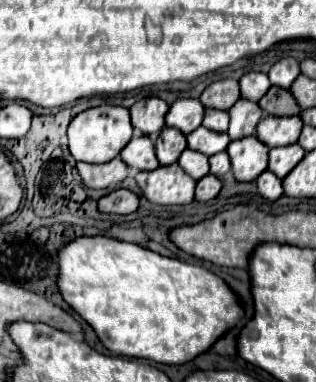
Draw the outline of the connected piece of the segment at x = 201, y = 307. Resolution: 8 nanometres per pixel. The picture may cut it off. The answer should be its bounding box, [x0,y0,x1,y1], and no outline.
[60,236,244,364]

